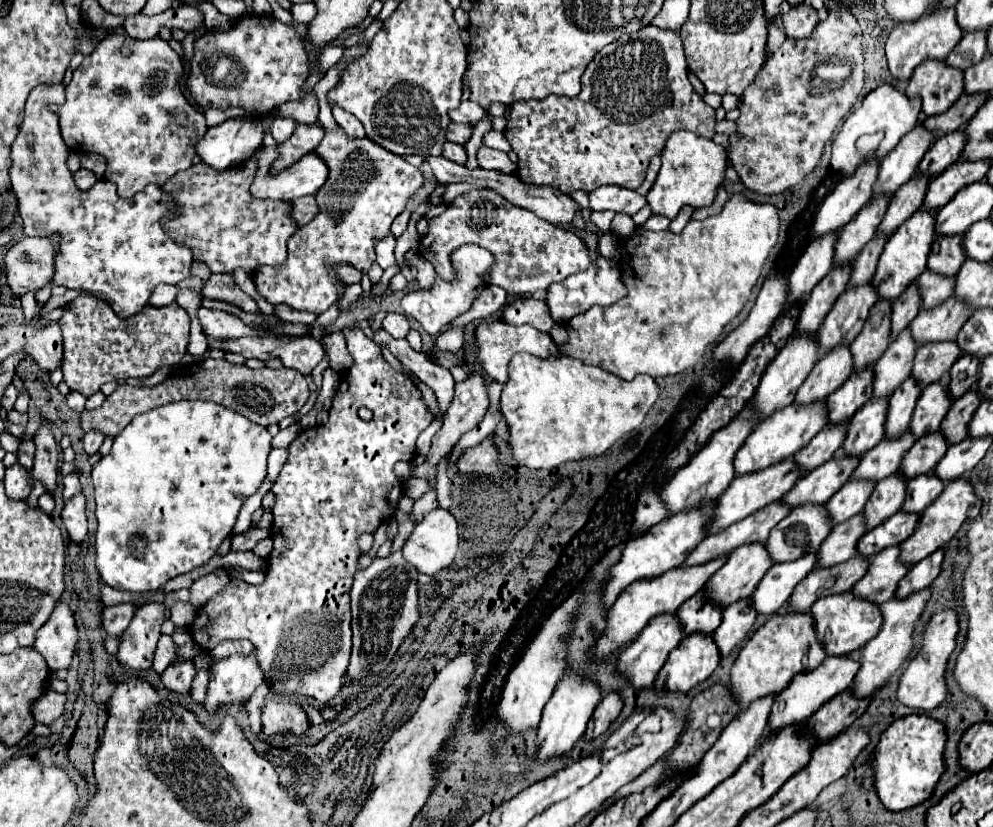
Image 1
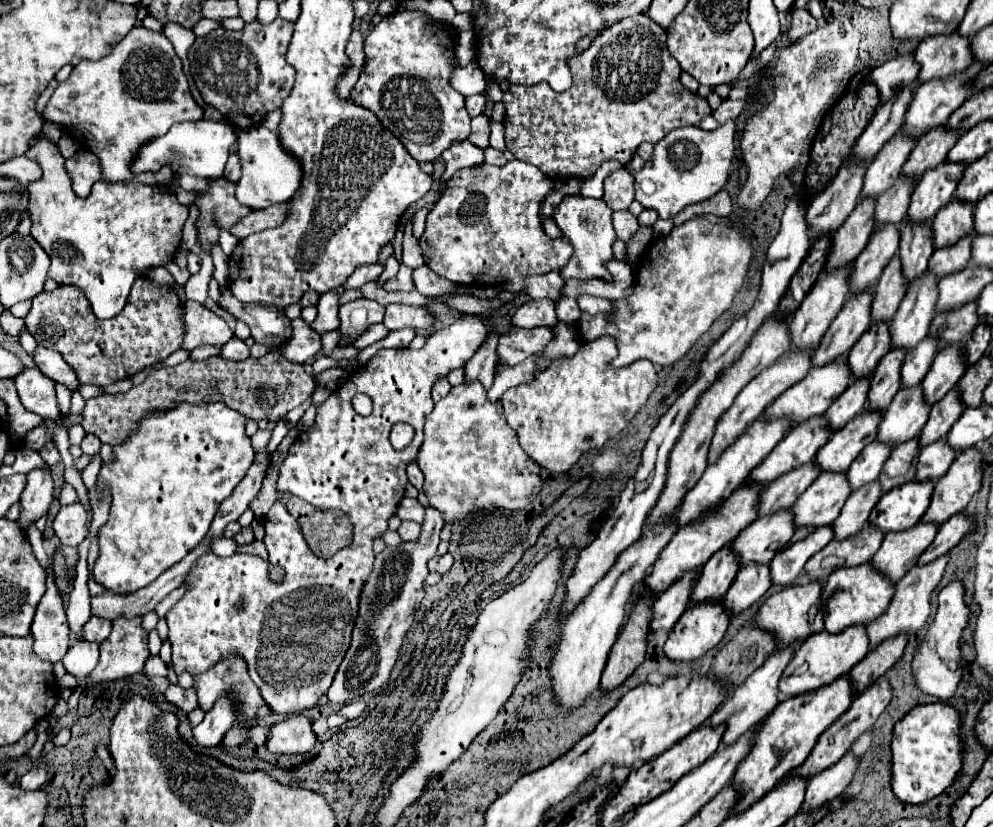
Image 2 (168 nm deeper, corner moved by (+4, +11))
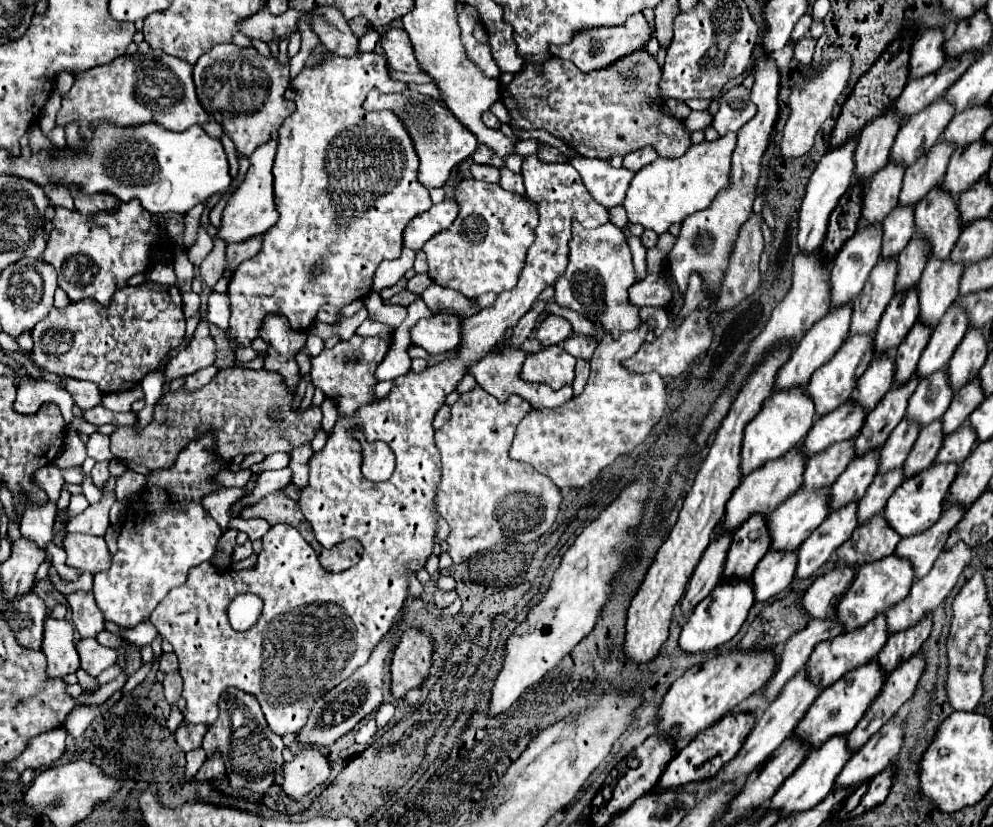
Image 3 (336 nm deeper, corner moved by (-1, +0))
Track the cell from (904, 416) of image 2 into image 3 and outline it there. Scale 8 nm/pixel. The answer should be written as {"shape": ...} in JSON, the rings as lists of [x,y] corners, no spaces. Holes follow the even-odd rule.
{"shape":[[[946,370],[934,372],[932,376],[920,380],[918,388],[910,396],[908,408],[906,408],[906,418],[912,424],[918,424],[920,428],[928,426],[948,410],[952,396],[954,396],[954,392],[948,386]]]}

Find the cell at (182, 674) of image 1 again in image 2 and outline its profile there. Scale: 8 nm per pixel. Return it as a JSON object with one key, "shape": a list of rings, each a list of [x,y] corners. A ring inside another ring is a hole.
{"shape":[[[169,685],[167,693],[165,693],[167,701],[173,703],[175,707],[179,707],[183,713],[191,713],[197,707],[197,695],[195,689],[181,689],[179,685]]]}

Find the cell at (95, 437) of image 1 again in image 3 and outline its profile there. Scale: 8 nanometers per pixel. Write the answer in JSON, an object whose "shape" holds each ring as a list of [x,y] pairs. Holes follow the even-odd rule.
{"shape":[[[104,460],[104,462],[96,462],[96,466],[92,468],[90,476],[92,476],[94,484],[96,484],[98,488],[102,488],[102,486],[106,484],[106,480],[110,478],[110,474],[108,474],[108,462],[106,462],[106,460]]]}

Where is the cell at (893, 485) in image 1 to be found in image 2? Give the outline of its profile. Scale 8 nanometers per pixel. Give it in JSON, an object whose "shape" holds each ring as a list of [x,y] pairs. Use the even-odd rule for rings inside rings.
{"shape":[[[913,437],[901,445],[897,445],[887,459],[879,481],[883,485],[883,491],[889,491],[897,485],[903,485],[911,479],[915,479],[915,467],[917,467],[917,453],[921,451],[919,447],[919,437]]]}

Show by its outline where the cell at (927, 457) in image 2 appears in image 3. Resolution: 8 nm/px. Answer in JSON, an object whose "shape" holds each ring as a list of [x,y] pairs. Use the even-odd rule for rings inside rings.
{"shape":[[[960,426],[954,434],[948,434],[944,438],[944,444],[934,462],[936,464],[946,464],[946,462],[962,464],[968,458],[968,454],[972,452],[974,444],[976,444],[974,430],[970,430],[970,426]]]}

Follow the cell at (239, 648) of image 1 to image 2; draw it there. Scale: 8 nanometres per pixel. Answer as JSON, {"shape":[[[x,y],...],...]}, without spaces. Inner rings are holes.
{"shape":[[[227,657],[225,661],[221,661],[221,665],[217,665],[215,669],[209,669],[209,673],[201,673],[201,677],[197,677],[195,689],[197,689],[197,697],[199,697],[199,707],[205,713],[211,711],[213,703],[219,697],[231,695],[233,701],[235,701],[235,707],[237,707],[237,725],[239,727],[255,727],[259,709],[265,705],[257,685],[247,675],[247,669],[245,669],[245,663],[241,661],[241,657]]]}

